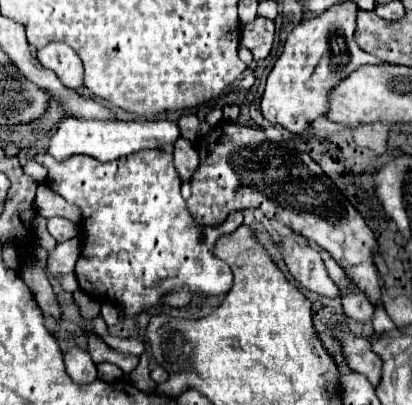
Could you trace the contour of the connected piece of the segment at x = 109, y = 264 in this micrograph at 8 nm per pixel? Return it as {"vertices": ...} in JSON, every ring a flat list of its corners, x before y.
{"vertices":[[142,149,134,155,102,163,88,155,74,155,64,161,56,161,48,151,36,153,34,161,42,163,48,169,44,185,54,193,62,195,68,203,78,205,82,211,82,221,78,225,82,241,82,253,76,261,76,279,80,289,98,303,110,303,124,307,124,317,132,319,144,309,162,307,162,299,170,293,188,289,192,295,218,297,230,291,232,271,230,267,214,255,216,241,222,235,230,235,242,225,242,211,232,211,220,227,200,227,192,221,186,201,180,195,180,175,174,167,170,153,162,149]]}

